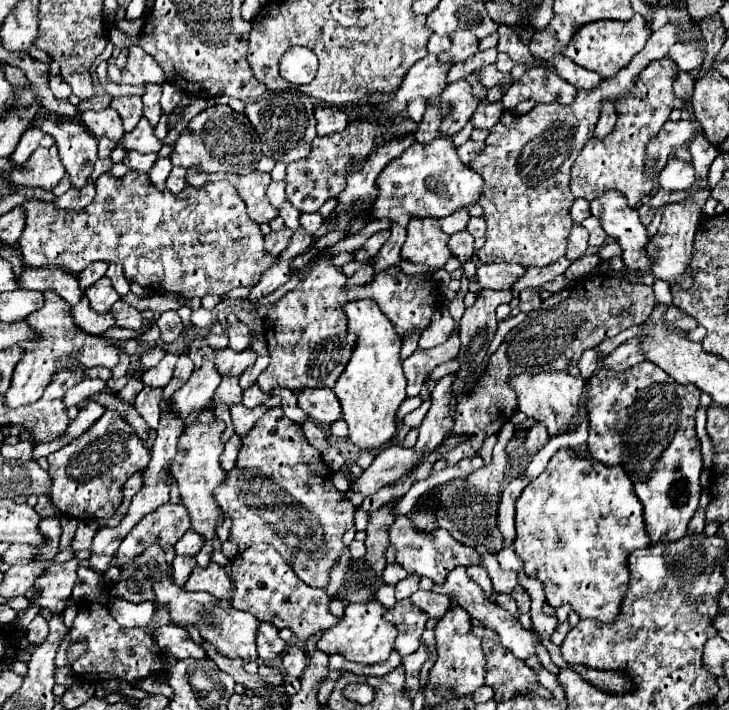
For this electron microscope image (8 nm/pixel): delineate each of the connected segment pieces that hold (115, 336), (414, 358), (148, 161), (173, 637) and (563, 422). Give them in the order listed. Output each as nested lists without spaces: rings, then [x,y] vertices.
[[[118,327],[110,328],[107,332],[105,332],[105,334],[102,334],[103,337],[111,338],[113,340],[127,340],[138,335],[140,335],[140,333],[134,330]]]
[[[455,328],[445,344],[439,344],[429,350],[417,348],[405,362],[403,370],[407,372],[407,396],[417,396],[419,388],[425,382],[425,376],[439,364],[451,360],[459,352],[459,330]]]
[[[129,150],[123,164],[129,166],[131,170],[137,170],[137,172],[149,172],[155,160],[157,160],[157,154],[141,154],[141,152]]]
[[[165,624],[155,628],[155,642],[165,654],[177,658],[205,658],[205,650],[189,638],[189,632],[177,624]]]
[[[541,372],[541,374],[519,374],[509,380],[511,388],[517,392],[519,408],[529,418],[543,422],[549,430],[549,436],[559,436],[565,432],[577,430],[579,418],[579,400],[585,388],[581,376],[571,376],[569,372]]]

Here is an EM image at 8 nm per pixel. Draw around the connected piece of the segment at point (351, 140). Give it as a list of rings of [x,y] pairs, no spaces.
[[[357,120],[347,124],[343,132],[317,136],[311,144],[311,154],[307,158],[295,160],[287,166],[287,200],[299,212],[317,212],[329,198],[339,196],[347,186],[347,172],[359,170],[371,150],[375,148],[375,132],[373,126],[365,120]]]

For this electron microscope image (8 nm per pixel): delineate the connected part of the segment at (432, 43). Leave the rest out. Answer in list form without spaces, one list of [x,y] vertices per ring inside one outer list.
[[[433,34],[433,36],[429,38],[429,46],[427,46],[427,50],[429,50],[431,54],[449,52],[449,50],[451,50],[451,40],[449,40],[449,38],[443,38],[443,36]]]

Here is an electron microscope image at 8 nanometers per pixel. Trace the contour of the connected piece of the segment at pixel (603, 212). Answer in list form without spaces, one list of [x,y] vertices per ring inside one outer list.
[[[611,190],[611,192],[605,192],[605,196],[595,198],[595,200],[591,202],[591,214],[601,220],[601,226],[603,226],[603,230],[607,232],[607,236],[613,238],[613,240],[623,248],[621,258],[623,258],[625,268],[627,268],[629,272],[645,274],[645,272],[651,270],[653,260],[651,260],[651,256],[649,256],[647,250],[645,250],[651,238],[647,236],[647,228],[641,224],[637,210],[627,204],[627,200],[625,200],[623,194]]]

